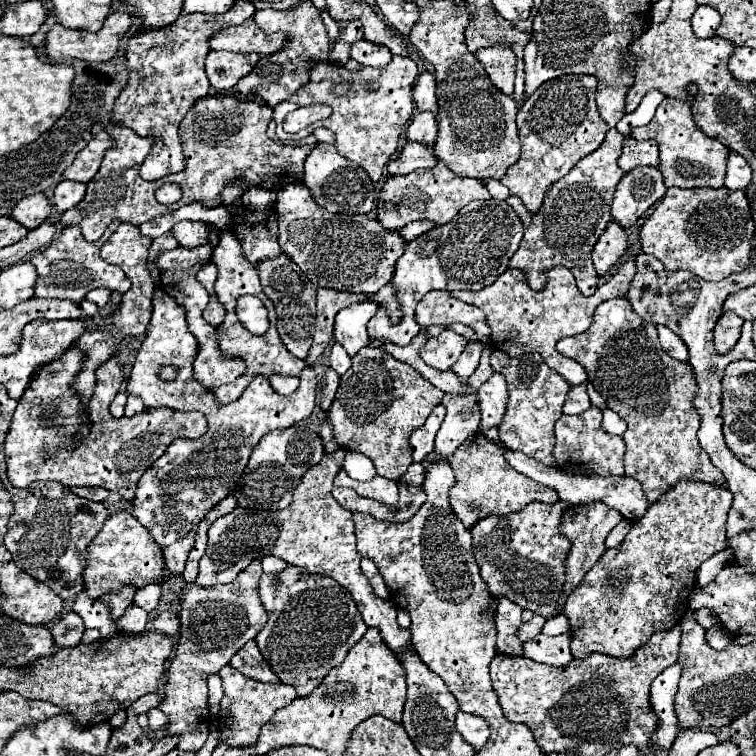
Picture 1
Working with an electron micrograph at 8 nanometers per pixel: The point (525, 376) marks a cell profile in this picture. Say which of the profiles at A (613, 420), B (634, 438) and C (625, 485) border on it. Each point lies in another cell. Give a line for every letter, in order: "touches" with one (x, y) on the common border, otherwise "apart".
A: apart
B: apart
C: touches (529, 456)

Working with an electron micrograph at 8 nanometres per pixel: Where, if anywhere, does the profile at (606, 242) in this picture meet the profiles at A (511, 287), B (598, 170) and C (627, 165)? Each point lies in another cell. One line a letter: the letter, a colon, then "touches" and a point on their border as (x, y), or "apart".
A: touches (617, 264)
B: touches (593, 247)
C: apart

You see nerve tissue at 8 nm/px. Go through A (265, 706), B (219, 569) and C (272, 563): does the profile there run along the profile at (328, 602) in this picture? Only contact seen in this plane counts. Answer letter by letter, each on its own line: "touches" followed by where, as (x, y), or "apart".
A: touches (292, 685)
B: touches (339, 584)
C: touches (276, 572)

